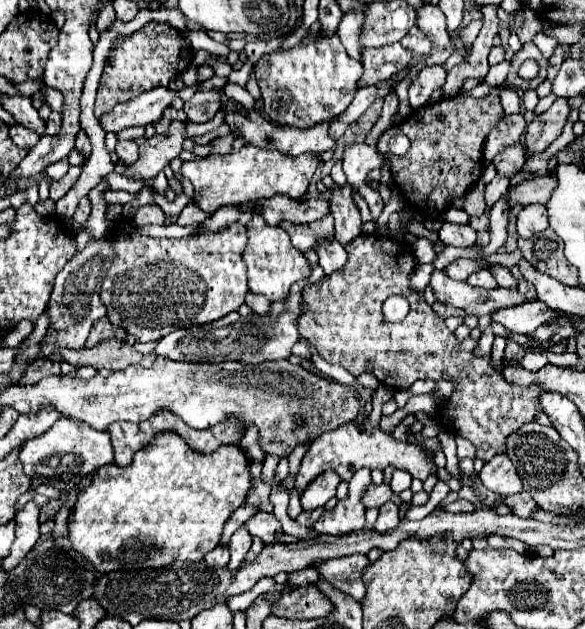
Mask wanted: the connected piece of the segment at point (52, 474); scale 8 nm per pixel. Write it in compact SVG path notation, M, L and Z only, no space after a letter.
M62 417L46 433L24 441L20 461L24 465L24 473L30 475L34 483L50 483L58 491L74 491L84 477L92 475L102 465L112 463L114 453L106 431L96 431L86 427L86 423L78 423L78 419Z

